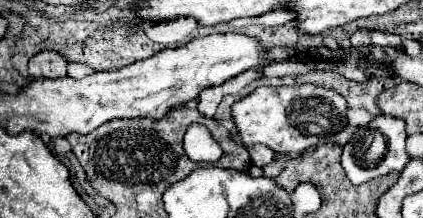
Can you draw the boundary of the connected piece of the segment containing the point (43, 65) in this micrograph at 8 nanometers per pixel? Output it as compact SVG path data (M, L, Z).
M39 52L29 60L29 74L33 78L61 78L67 76L67 60L59 52Z

